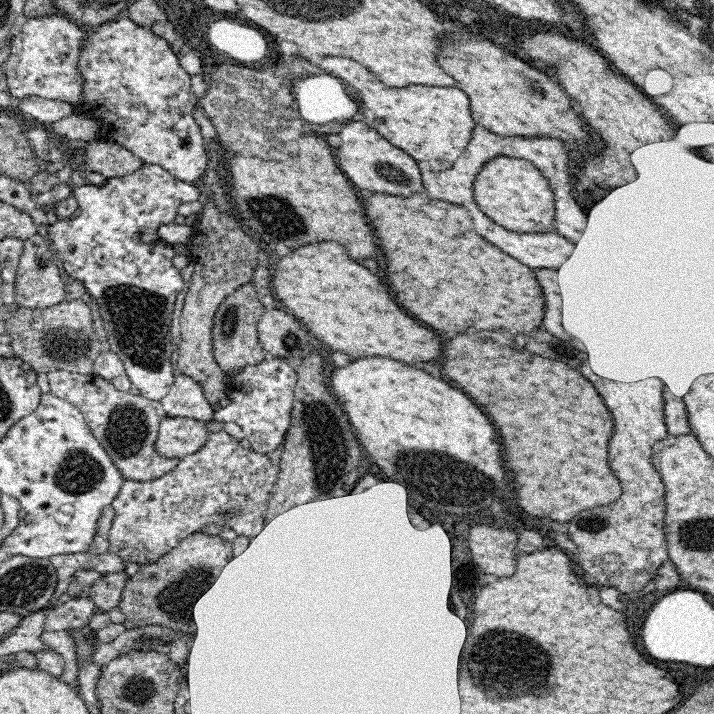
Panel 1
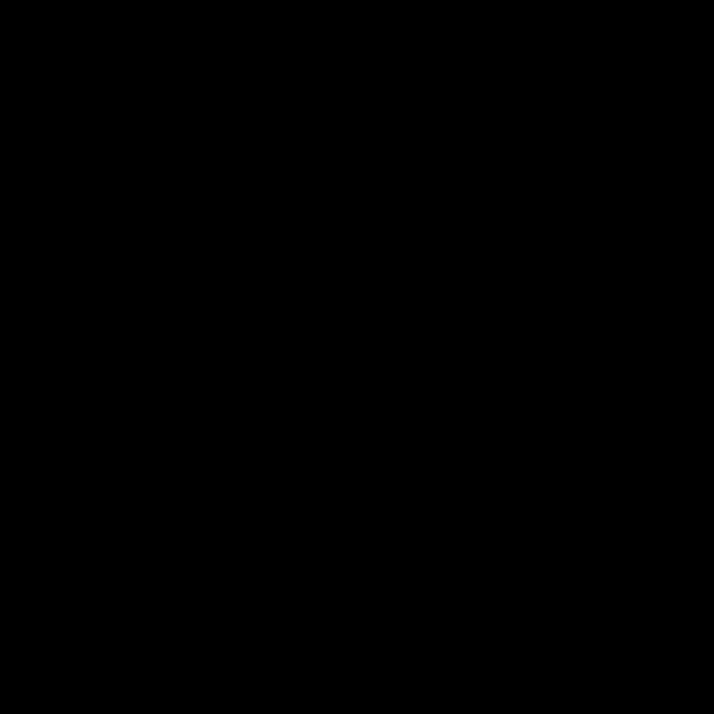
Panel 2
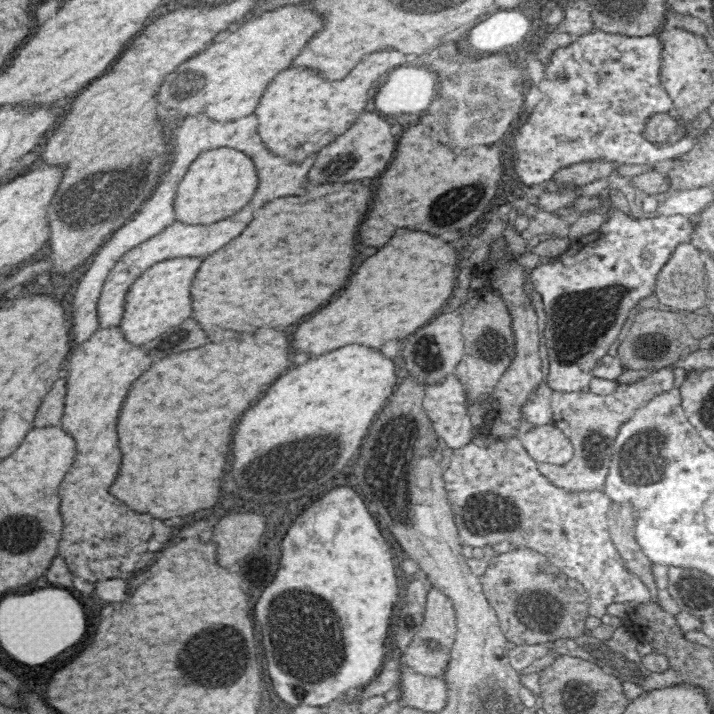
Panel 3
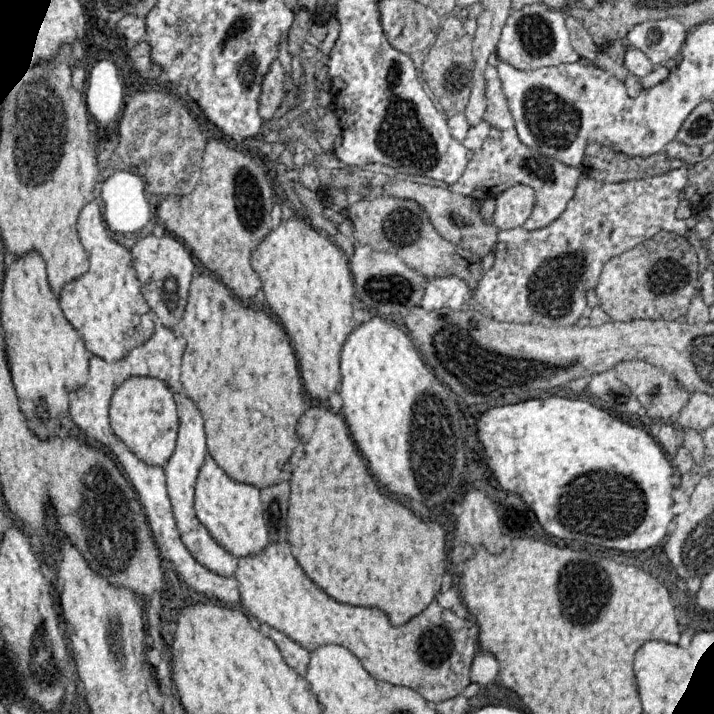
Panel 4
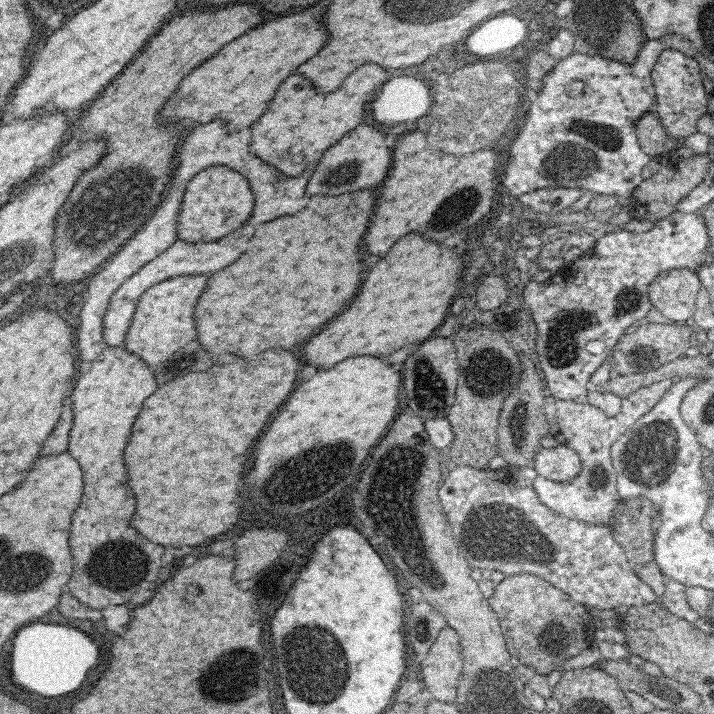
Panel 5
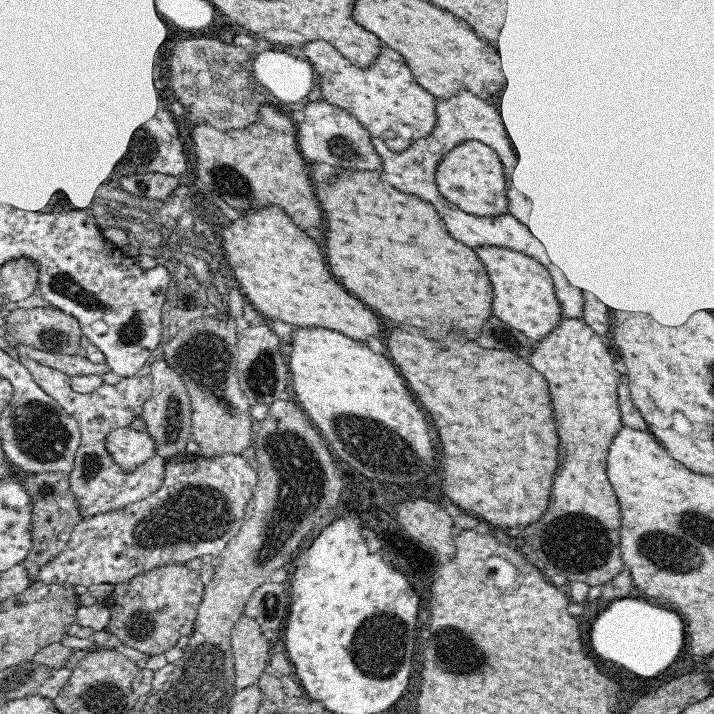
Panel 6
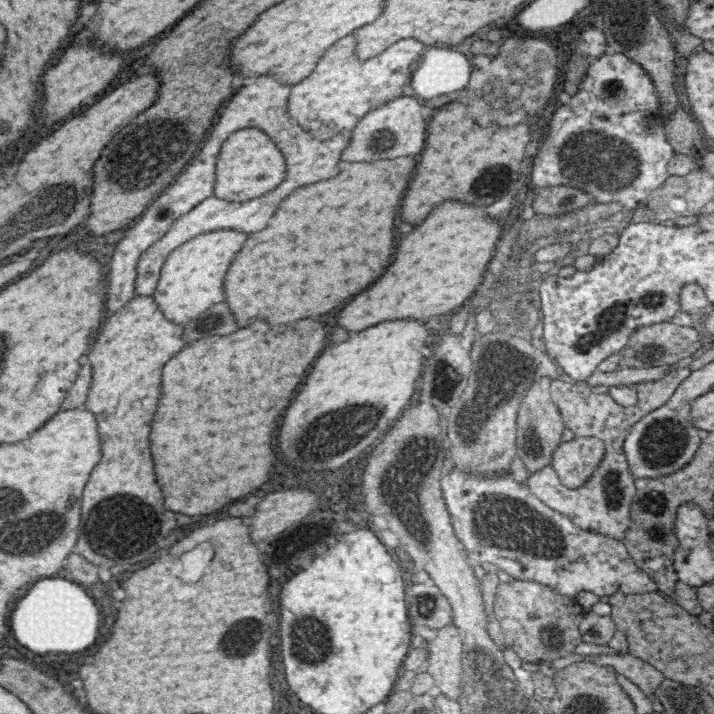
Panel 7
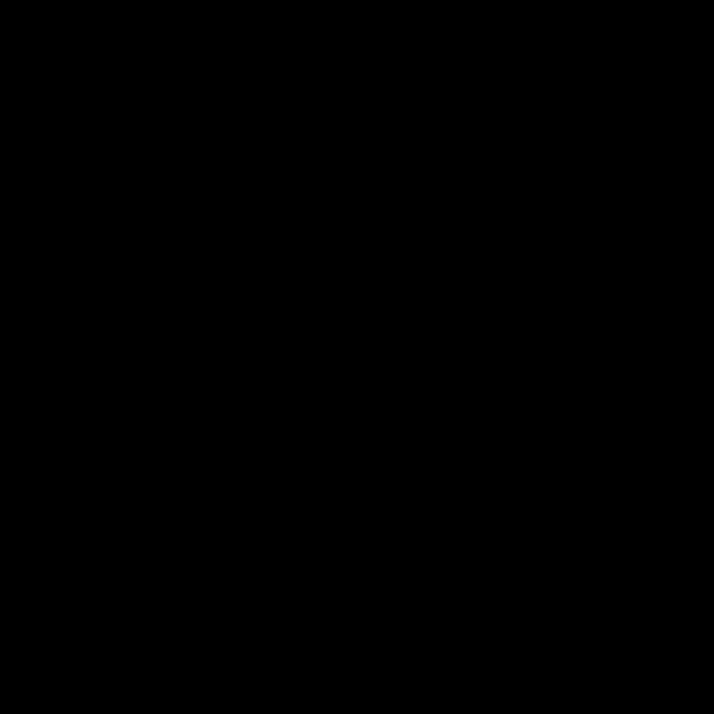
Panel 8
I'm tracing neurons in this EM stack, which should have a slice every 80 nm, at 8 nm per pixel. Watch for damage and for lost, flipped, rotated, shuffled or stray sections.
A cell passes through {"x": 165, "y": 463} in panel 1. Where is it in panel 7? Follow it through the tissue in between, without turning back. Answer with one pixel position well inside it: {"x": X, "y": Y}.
{"x": 602, "y": 504}

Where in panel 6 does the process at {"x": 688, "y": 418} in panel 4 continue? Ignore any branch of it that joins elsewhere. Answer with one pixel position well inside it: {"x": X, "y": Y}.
{"x": 244, "y": 703}

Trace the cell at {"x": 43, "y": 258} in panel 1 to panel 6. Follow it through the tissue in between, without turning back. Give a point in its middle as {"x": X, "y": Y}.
{"x": 17, "y": 278}

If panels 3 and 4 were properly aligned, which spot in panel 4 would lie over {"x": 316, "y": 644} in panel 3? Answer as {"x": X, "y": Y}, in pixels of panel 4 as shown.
{"x": 610, "y": 499}

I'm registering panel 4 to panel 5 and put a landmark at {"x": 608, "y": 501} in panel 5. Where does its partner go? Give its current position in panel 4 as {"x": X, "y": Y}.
{"x": 575, "y": 169}

